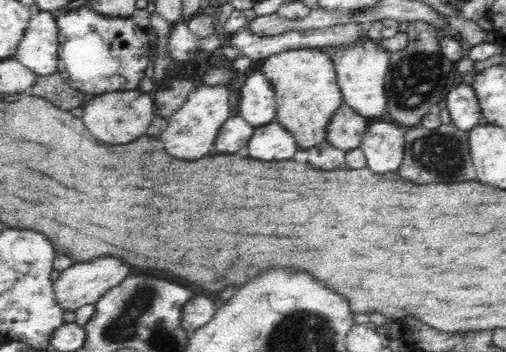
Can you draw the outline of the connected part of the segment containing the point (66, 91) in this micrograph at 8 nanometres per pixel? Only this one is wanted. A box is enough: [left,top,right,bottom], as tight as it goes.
[28,72,84,110]

